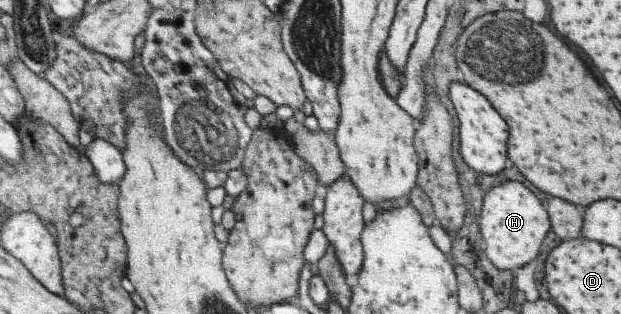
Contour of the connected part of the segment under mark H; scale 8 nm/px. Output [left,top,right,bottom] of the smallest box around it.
[480,181,548,269]

